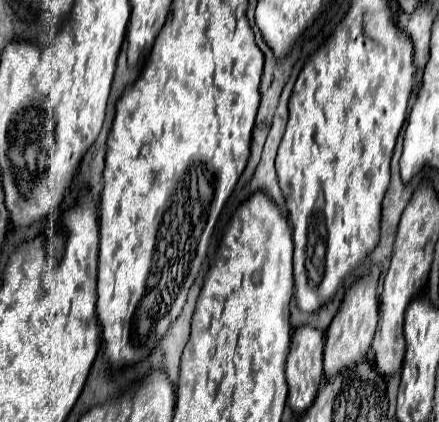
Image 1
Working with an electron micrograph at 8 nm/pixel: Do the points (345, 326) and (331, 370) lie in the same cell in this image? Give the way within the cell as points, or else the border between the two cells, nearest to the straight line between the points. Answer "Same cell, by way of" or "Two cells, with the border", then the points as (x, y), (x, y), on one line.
Same cell, by way of (343, 343)

